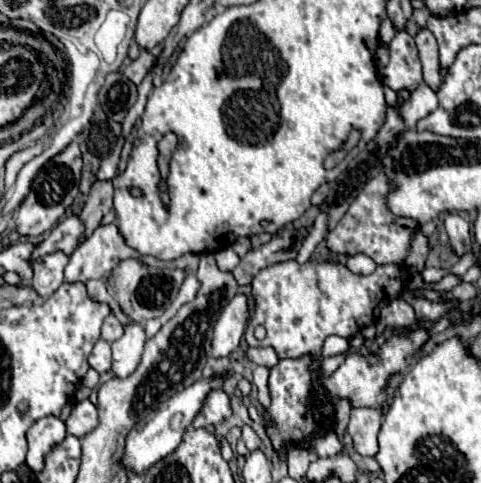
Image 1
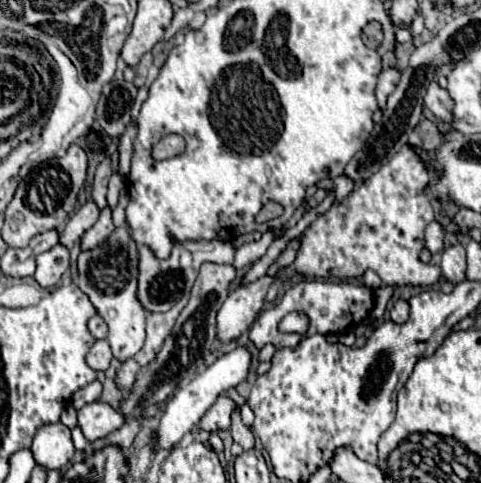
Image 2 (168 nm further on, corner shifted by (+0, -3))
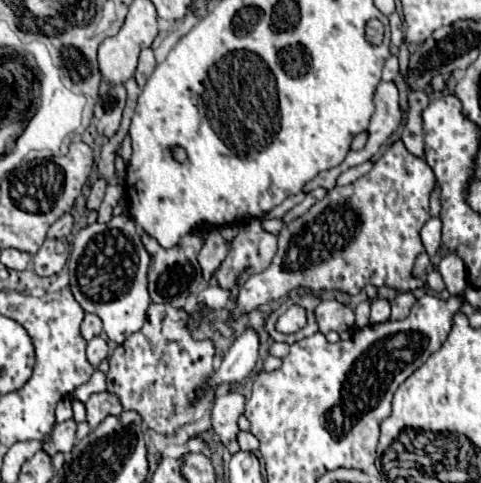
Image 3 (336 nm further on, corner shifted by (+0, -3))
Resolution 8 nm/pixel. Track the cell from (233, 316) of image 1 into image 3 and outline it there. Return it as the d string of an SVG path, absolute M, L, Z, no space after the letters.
M395 141L367 175L345 187L335 185L305 215L279 231L275 259L265 271L251 275L239 289L231 317L235 319L259 305L281 299L297 287L307 287L313 293L343 291L357 295L367 283L387 285L397 291L421 289L427 283L429 289L441 293L445 283L437 269L425 279L413 279L411 275L415 257L423 253L419 231L431 217L429 197L433 187L435 175L431 167L421 157L409 153L403 141Z

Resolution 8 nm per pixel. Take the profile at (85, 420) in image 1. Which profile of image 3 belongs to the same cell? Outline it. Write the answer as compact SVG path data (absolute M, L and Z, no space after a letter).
M105 391L91 395L85 407L87 407L87 423L91 427L97 427L107 415L119 415L123 411L119 397L113 393L105 393Z

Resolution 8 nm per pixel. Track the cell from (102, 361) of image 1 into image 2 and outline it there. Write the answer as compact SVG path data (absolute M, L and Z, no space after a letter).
M95 341L95 345L87 353L87 365L95 371L107 371L111 363L111 347L107 341Z

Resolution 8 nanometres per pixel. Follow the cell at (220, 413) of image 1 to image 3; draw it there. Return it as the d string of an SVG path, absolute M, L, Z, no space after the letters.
M229 391L225 395L219 395L211 409L211 423L215 433L219 435L223 445L229 445L239 433L237 419L245 411L245 397L237 391Z

